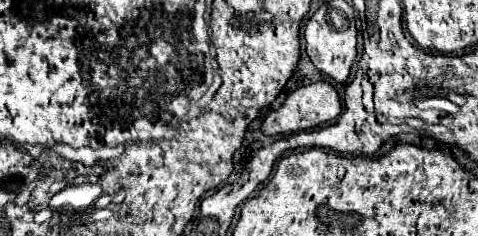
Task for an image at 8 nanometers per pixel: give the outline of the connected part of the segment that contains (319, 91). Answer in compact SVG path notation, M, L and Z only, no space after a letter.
M317 81L317 83L305 85L305 87L299 87L297 91L293 91L277 111L271 111L265 117L261 131L263 131L263 135L269 135L269 137L283 135L283 133L295 133L295 131L307 131L307 129L319 127L327 121L333 121L339 113L341 113L341 103L339 103L339 95L333 89L333 85L327 81Z

